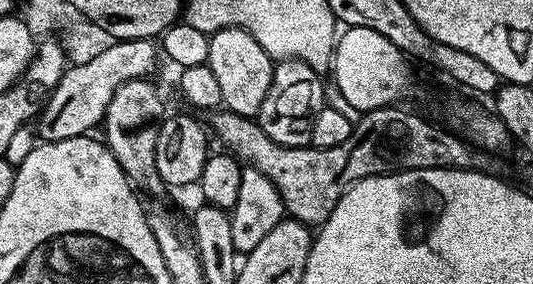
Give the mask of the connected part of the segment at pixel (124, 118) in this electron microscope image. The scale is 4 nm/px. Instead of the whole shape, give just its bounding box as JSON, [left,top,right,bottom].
[102,79,166,193]

